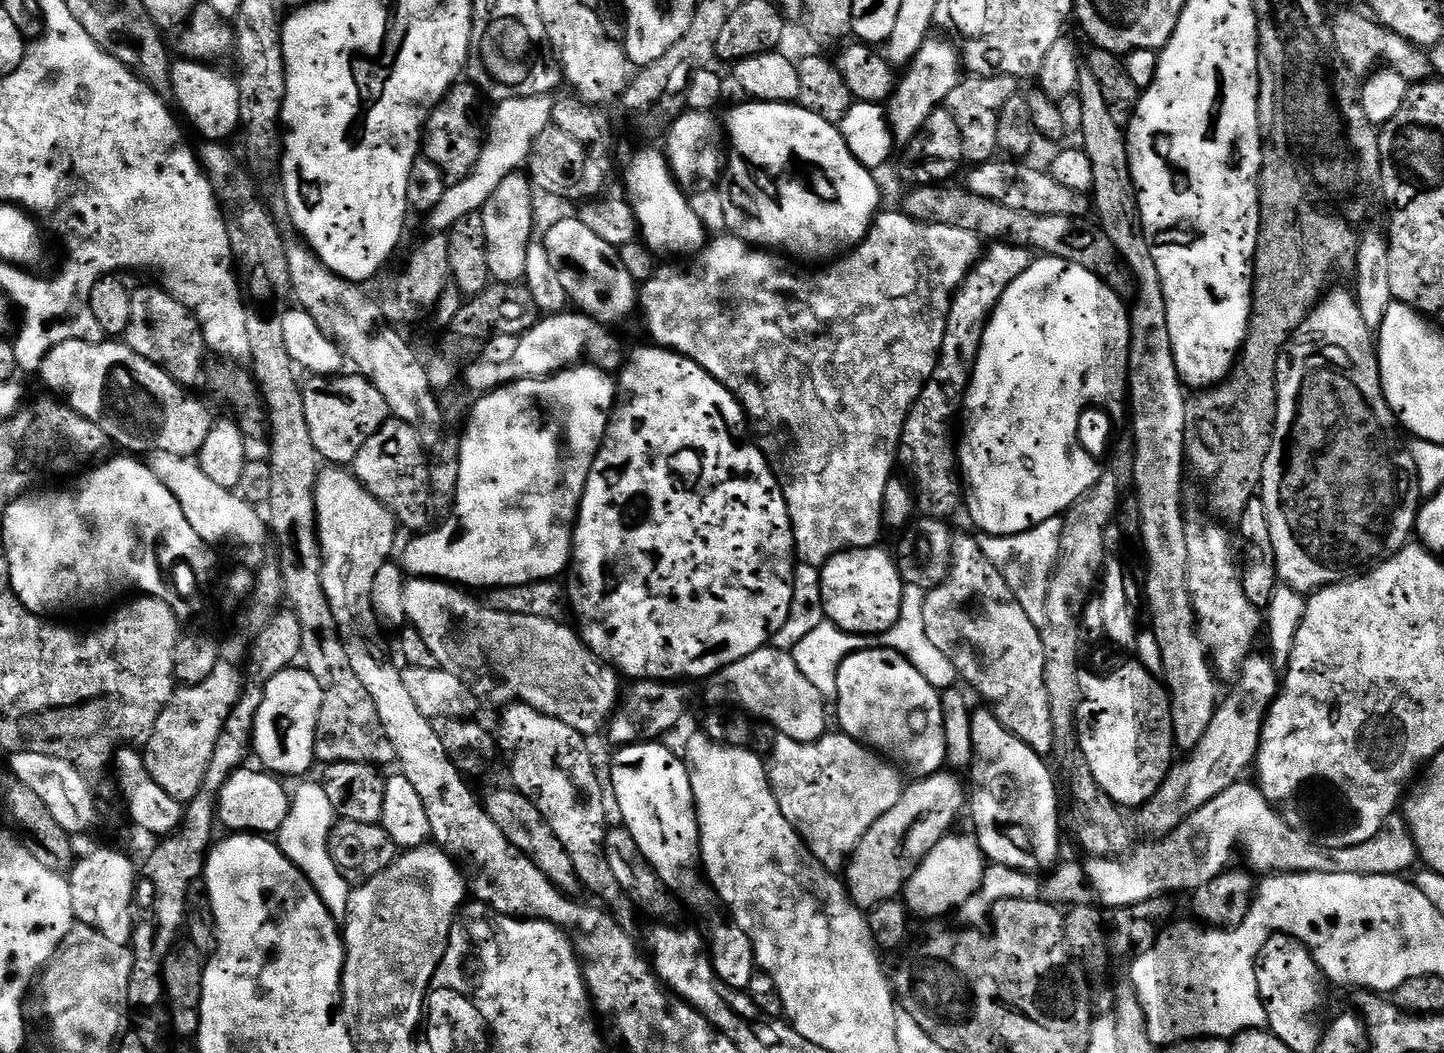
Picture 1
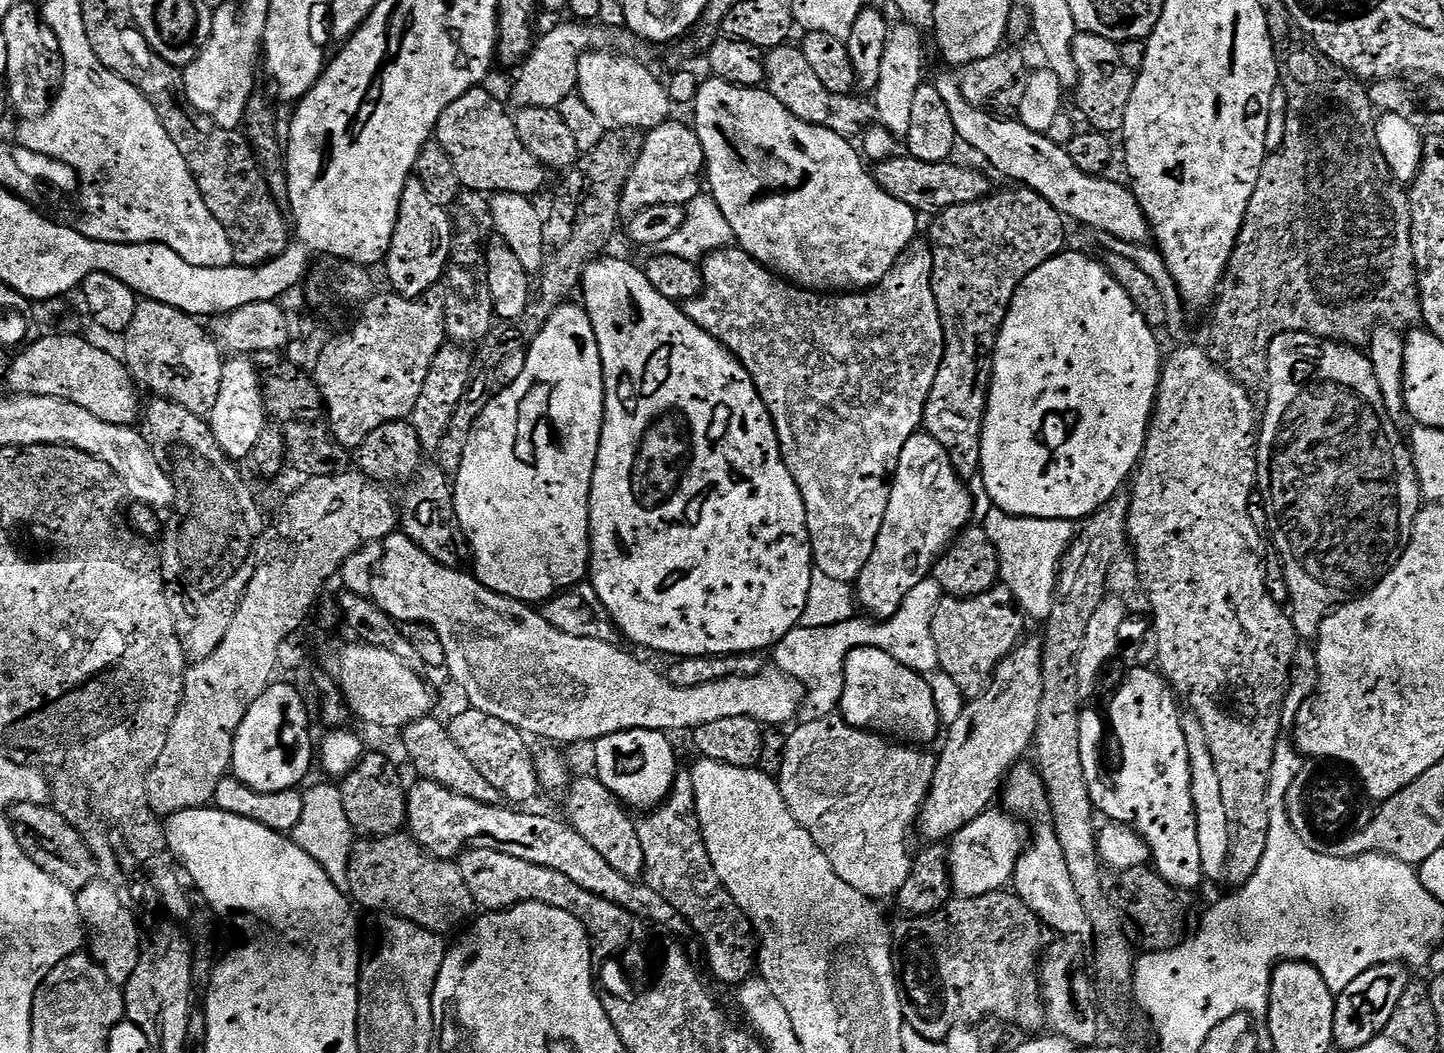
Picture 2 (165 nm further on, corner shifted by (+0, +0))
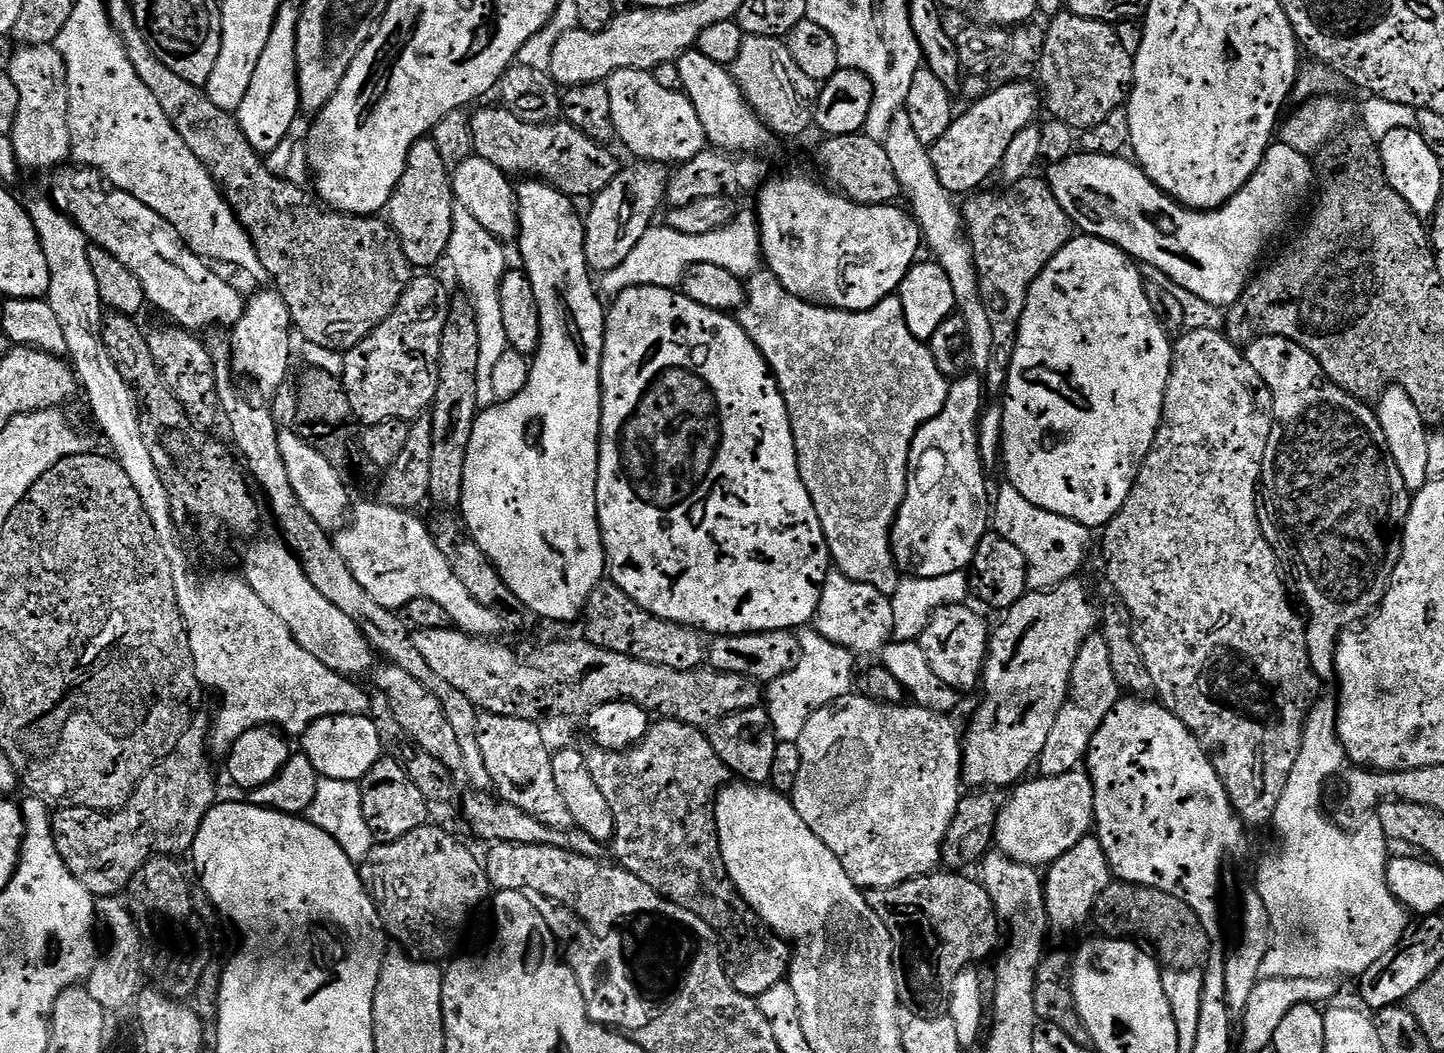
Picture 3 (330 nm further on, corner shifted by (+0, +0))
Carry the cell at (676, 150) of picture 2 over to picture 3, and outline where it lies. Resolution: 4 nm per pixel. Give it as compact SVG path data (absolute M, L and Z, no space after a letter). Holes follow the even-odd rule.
M639 161L634 162L636 164L624 169L619 169L616 173L615 178L610 182L610 186L606 186L606 190L602 190L597 196L591 197L590 204L592 204L592 209L589 210L588 216L586 212L586 219L584 220L584 253L586 254L586 262L588 263L589 269L593 273L603 274L614 270L614 266L622 266L622 261L630 255L630 250L634 250L634 246L638 246L638 242L642 242L642 234L646 234L648 229L653 227L656 214L661 211L662 206L656 203L656 200L665 201L665 191L668 189L668 177L670 175L669 169L663 164L655 164L652 161Z

